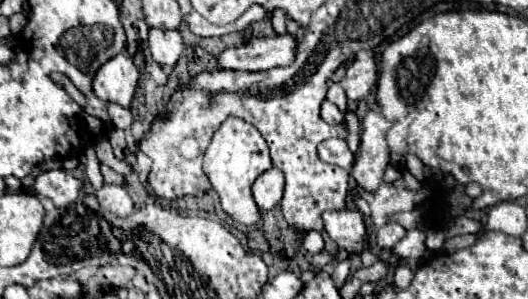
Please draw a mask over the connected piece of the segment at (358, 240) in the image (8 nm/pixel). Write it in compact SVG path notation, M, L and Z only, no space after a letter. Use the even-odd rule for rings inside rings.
M325 211L323 225L329 237L349 253L361 253L367 247L365 223L359 211Z

